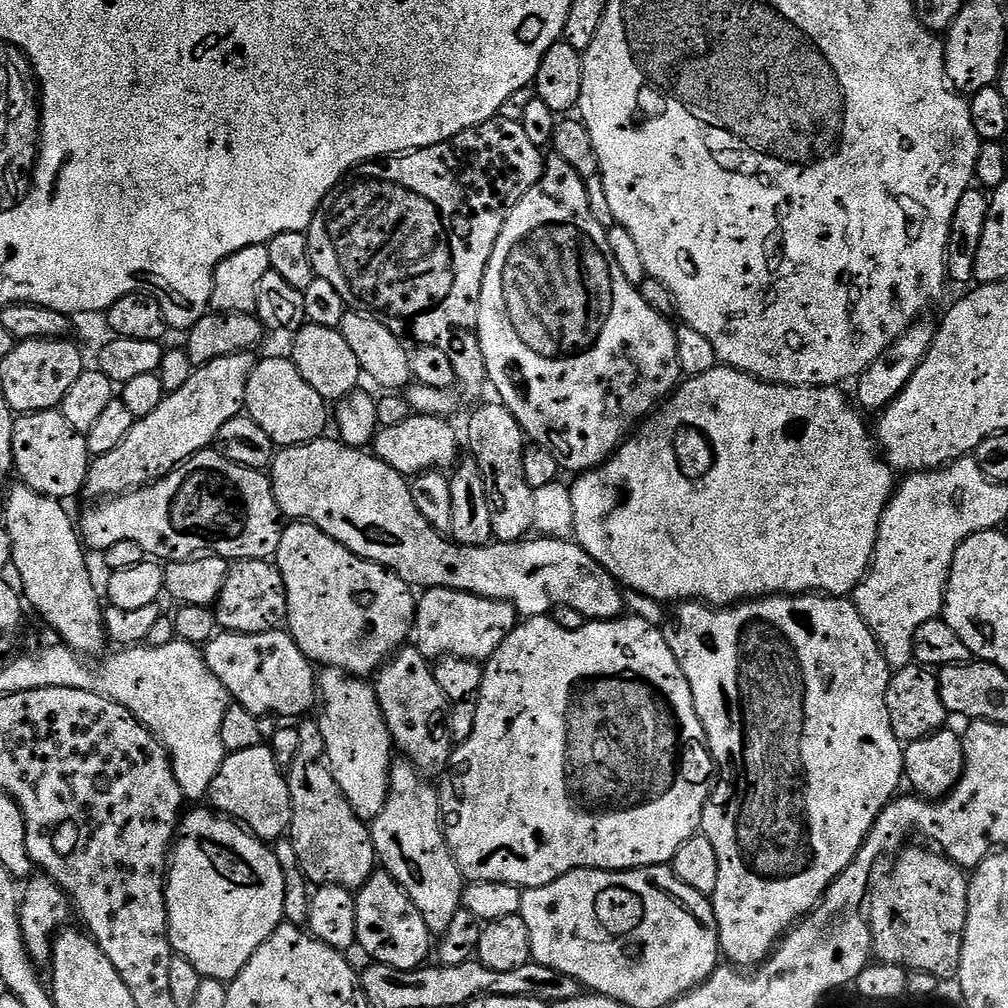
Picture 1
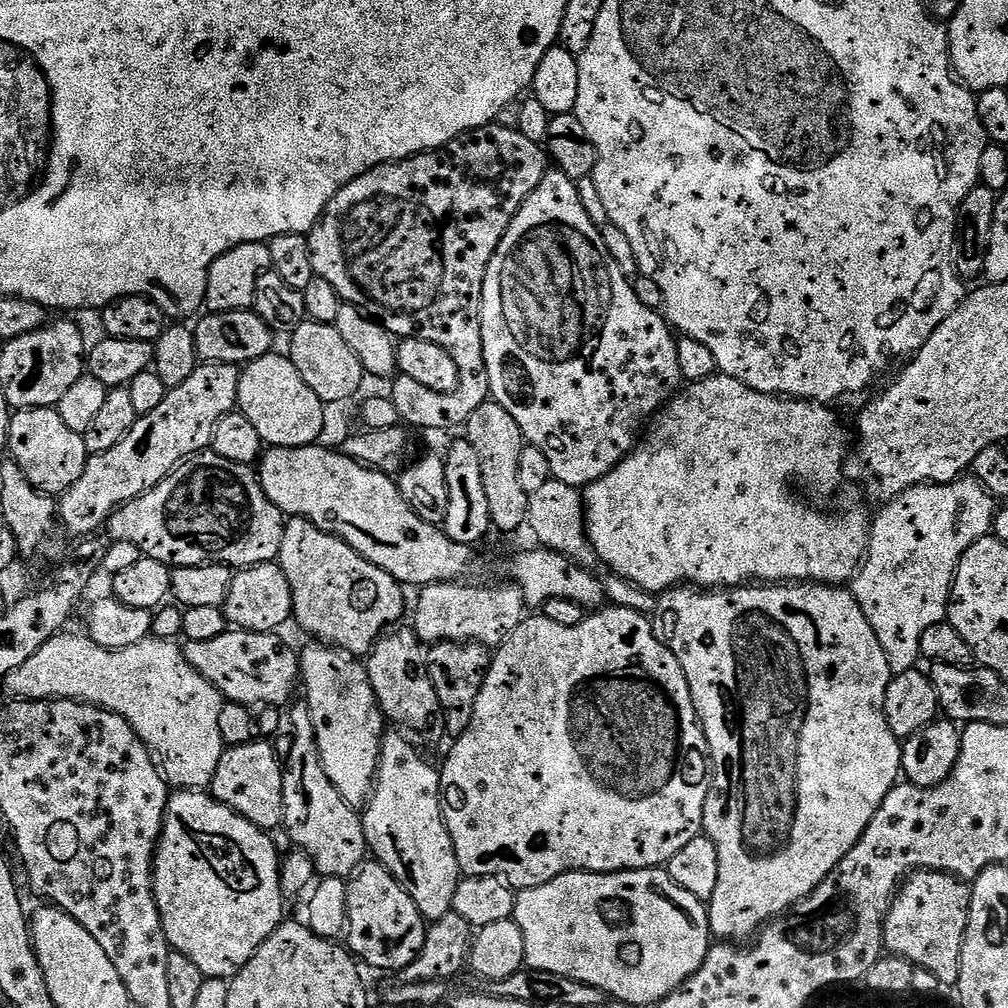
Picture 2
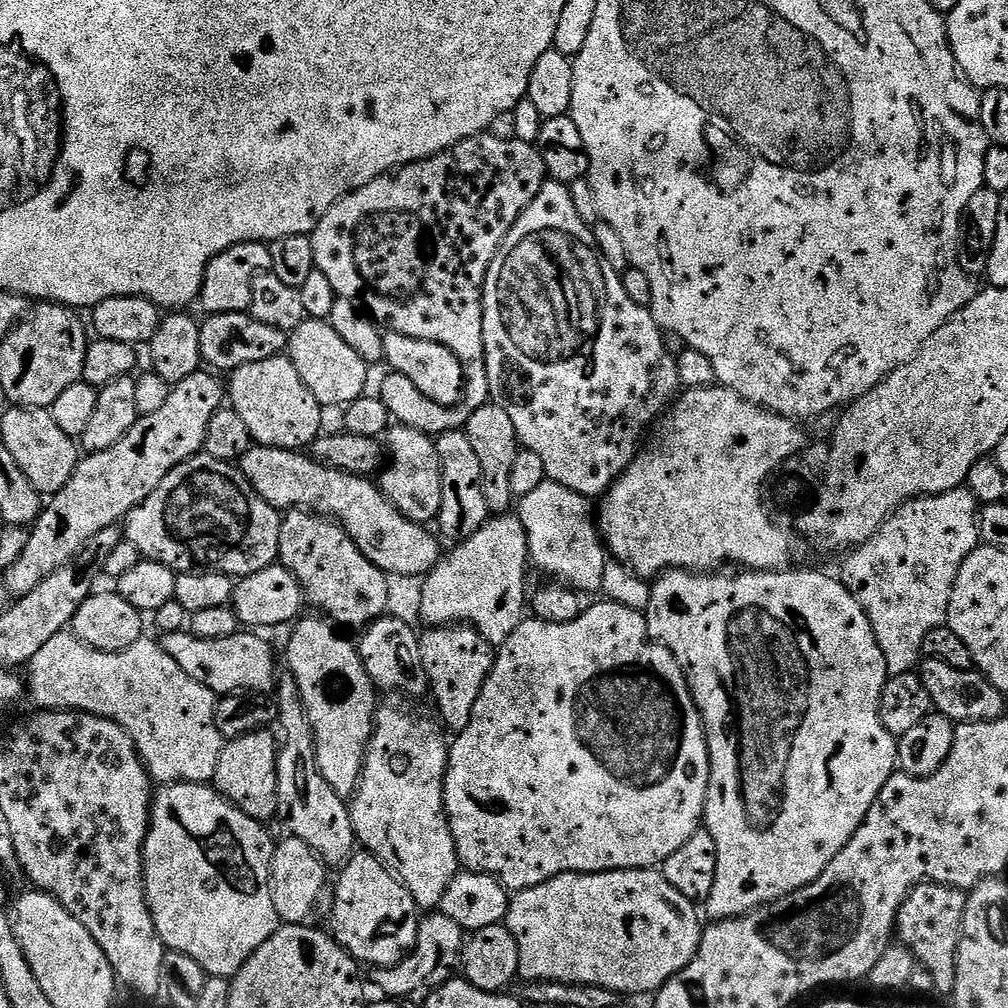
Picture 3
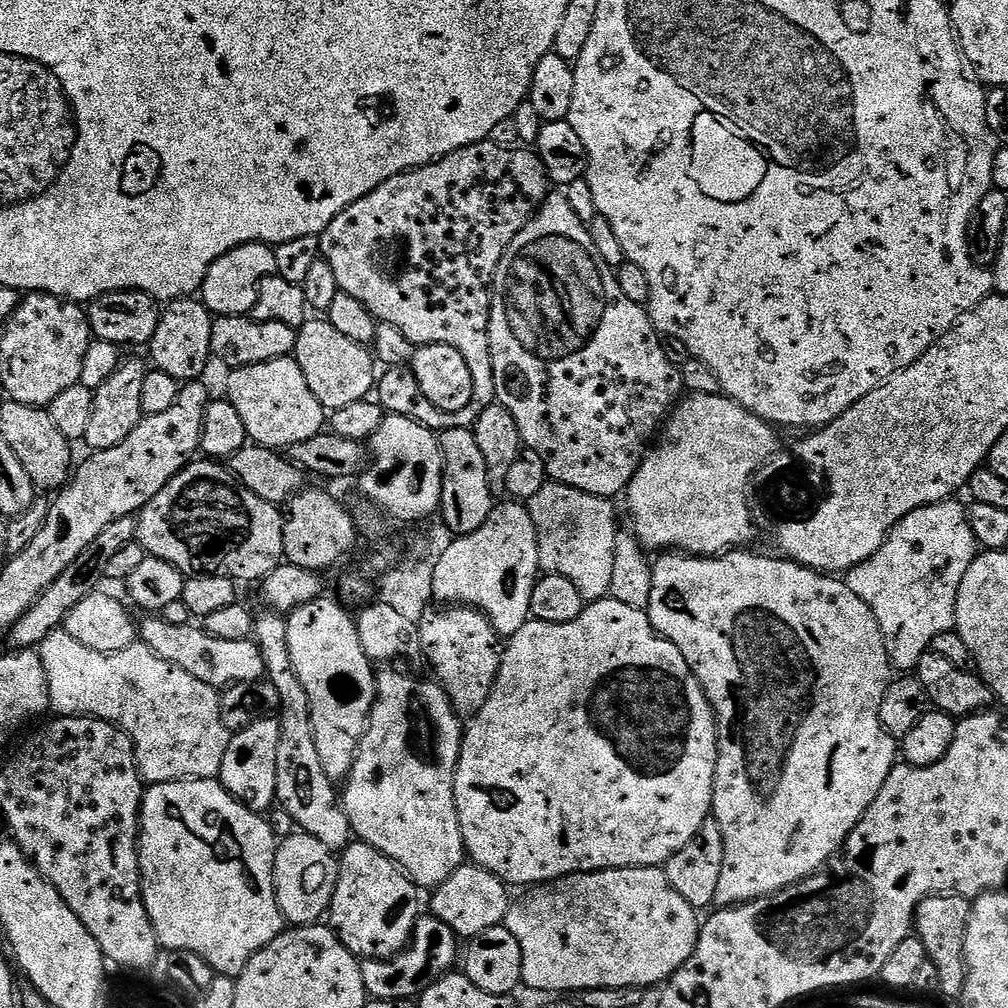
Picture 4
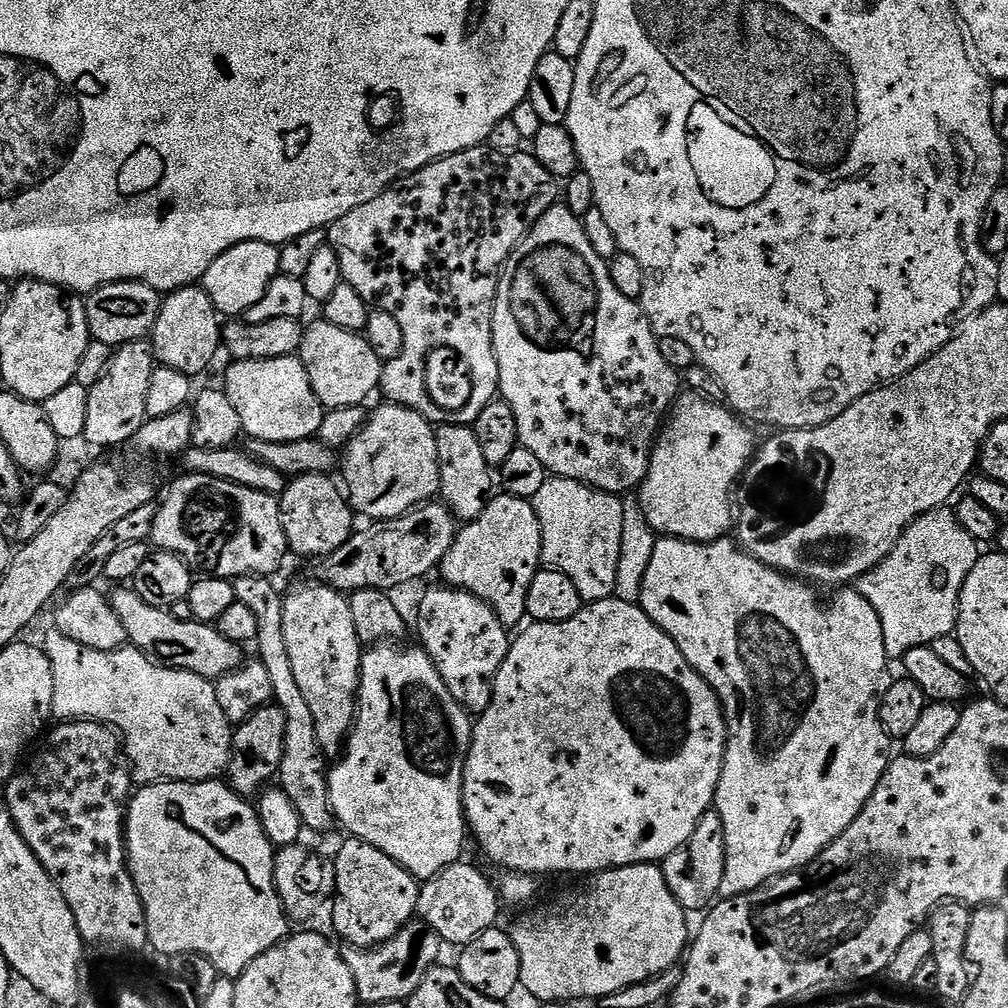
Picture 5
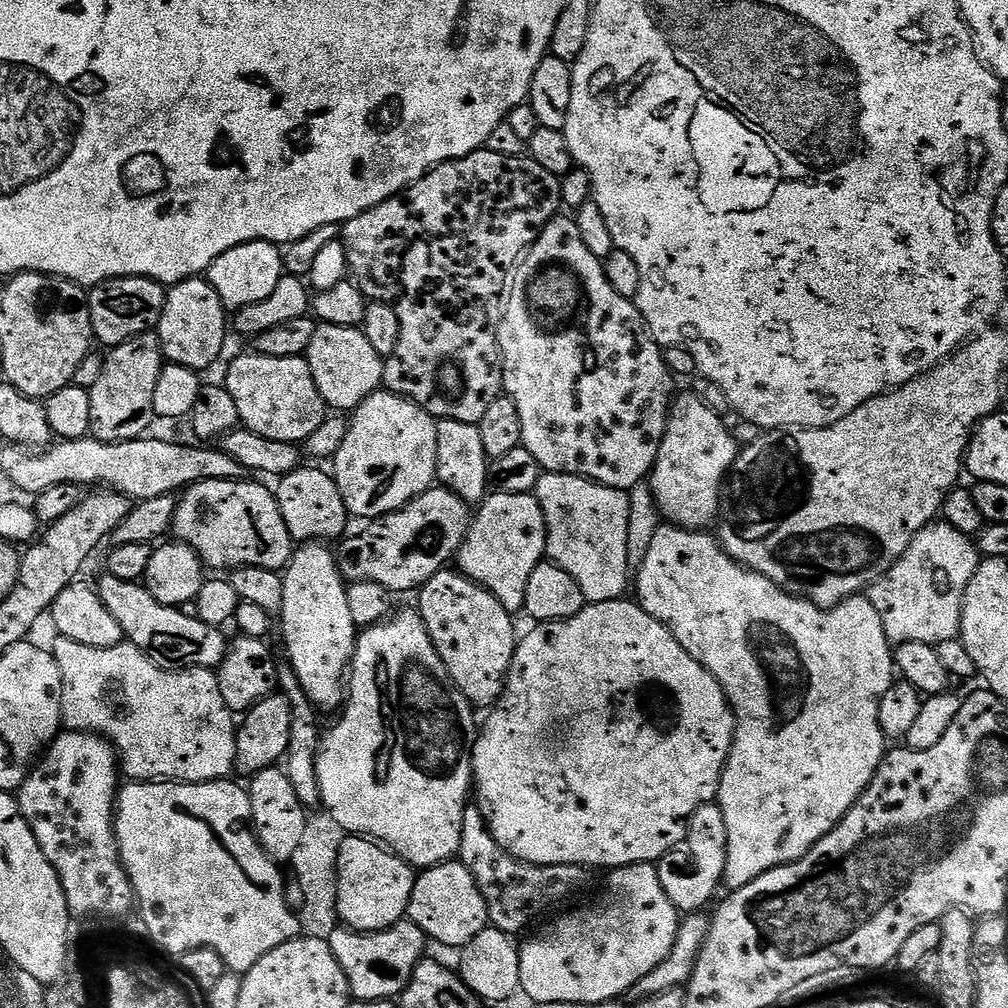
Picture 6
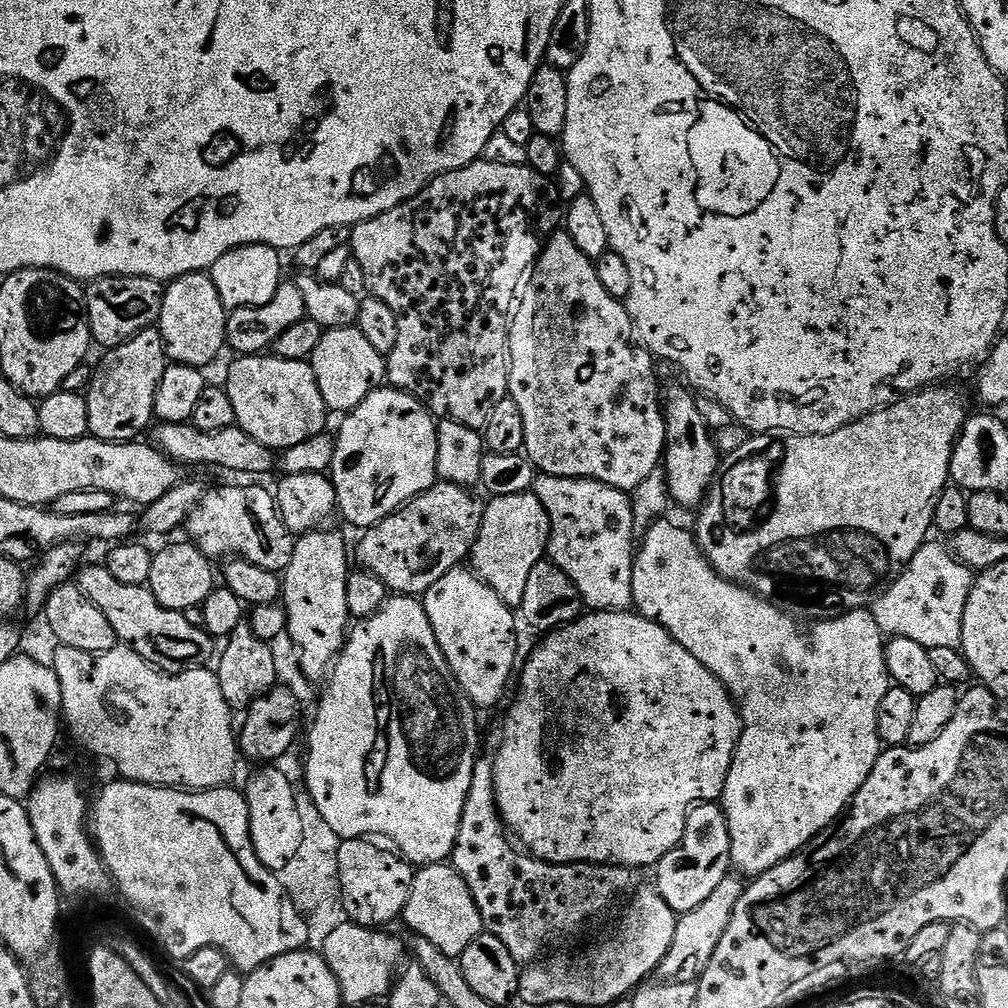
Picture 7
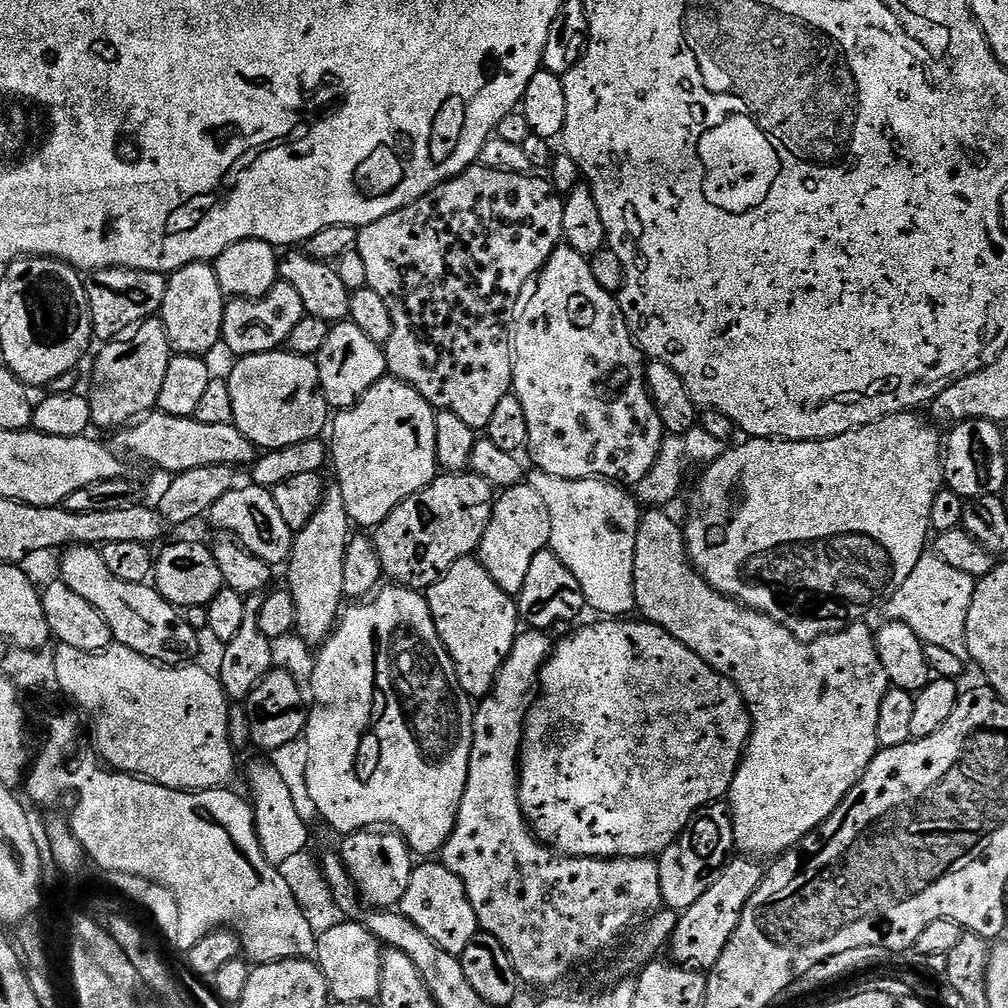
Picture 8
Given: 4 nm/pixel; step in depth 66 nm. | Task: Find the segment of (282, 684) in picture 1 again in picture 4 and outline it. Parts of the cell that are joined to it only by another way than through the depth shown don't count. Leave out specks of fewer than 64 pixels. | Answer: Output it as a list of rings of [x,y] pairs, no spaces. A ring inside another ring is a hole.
[[[148,618],[138,628],[139,639],[158,658],[186,670],[186,674],[194,674],[198,682],[206,682],[211,688],[223,690],[233,684],[249,684],[265,675],[264,663],[260,647],[255,639],[242,642],[225,642],[223,638],[214,638],[203,627],[194,628],[191,623],[172,625],[163,618]]]

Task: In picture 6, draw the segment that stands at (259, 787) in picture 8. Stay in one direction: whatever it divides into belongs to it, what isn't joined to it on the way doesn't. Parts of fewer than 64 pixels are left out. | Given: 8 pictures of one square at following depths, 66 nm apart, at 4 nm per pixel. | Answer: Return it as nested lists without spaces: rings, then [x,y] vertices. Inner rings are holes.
[[[279,767],[267,768],[256,773],[247,785],[250,798],[252,829],[261,848],[278,864],[289,863],[302,842],[308,814],[293,792],[287,773]]]

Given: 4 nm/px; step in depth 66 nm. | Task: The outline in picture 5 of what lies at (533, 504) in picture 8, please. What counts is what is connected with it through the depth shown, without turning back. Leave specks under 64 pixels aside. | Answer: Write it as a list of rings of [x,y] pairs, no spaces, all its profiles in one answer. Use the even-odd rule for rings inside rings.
[[[497,496],[497,500],[496,497],[489,499],[478,519],[467,521],[457,531],[456,541],[445,554],[438,569],[438,576],[444,579],[441,581],[449,588],[461,588],[464,592],[482,598],[482,602],[492,607],[494,614],[498,614],[505,626],[513,626],[512,624],[518,623],[520,619],[525,619],[526,594],[530,590],[530,582],[534,582],[537,572],[542,568],[542,530],[532,501],[517,496]]]

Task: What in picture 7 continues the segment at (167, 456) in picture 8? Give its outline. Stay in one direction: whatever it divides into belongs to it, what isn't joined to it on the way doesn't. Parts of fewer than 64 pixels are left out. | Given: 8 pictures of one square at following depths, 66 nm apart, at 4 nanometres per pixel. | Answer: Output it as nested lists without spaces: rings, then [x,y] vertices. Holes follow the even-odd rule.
[[[191,422],[187,424],[161,423],[159,427],[156,440],[154,439],[155,447],[181,466],[209,464],[212,468],[225,468],[228,472],[241,472],[244,476],[264,476],[271,468],[274,468],[273,449],[262,446],[258,438],[250,438],[250,434],[243,432],[239,426],[213,432],[198,430]]]

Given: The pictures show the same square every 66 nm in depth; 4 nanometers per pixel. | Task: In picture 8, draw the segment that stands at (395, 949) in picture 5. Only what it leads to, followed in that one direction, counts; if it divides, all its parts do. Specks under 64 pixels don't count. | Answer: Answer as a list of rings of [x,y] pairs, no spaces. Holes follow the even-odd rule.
[[[345,922],[319,933],[316,938],[314,963],[322,970],[328,983],[329,997],[337,1005],[342,1002],[375,1001],[379,997],[382,982],[382,945],[377,936],[363,922]]]

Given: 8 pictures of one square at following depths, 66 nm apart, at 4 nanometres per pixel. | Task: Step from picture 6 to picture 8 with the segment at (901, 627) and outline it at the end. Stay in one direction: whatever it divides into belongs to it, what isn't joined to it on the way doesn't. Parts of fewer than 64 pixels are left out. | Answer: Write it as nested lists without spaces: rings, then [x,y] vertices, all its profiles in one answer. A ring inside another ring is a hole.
[[[925,554],[918,566],[914,566],[914,574],[910,574],[910,578],[906,578],[906,582],[887,597],[887,619],[910,626],[924,644],[942,646],[949,654],[967,661],[966,618],[976,586],[977,581],[970,574],[954,570],[954,566],[946,566],[946,562],[935,554]]]

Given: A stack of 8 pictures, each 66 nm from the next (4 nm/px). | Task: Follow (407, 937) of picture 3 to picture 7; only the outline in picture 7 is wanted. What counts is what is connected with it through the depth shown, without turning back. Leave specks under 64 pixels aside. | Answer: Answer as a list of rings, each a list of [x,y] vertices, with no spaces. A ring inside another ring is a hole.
[[[368,838],[341,839],[338,850],[338,882],[340,883],[340,902],[344,905],[345,917],[351,923],[361,924],[364,928],[380,930],[388,926],[391,920],[399,921],[403,917],[404,907],[410,898],[414,868],[403,856],[387,847],[379,848],[376,844],[379,843]]]

